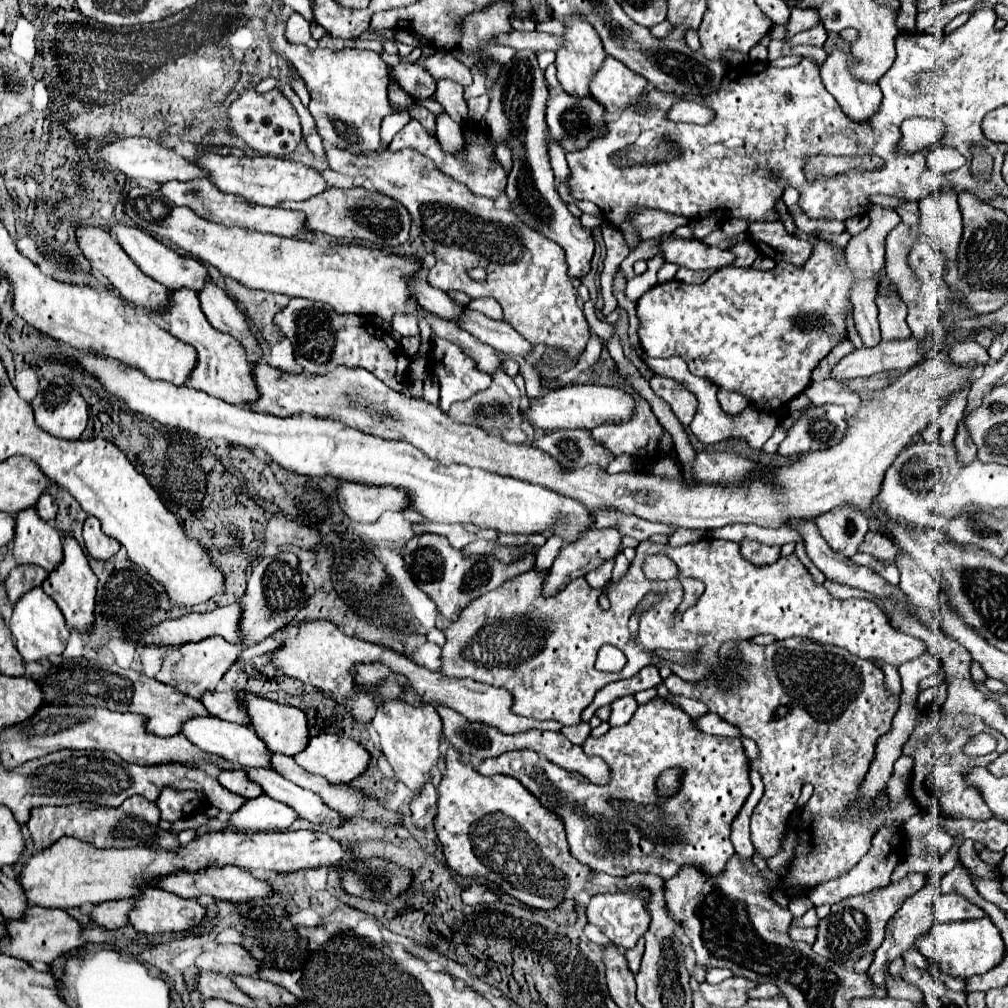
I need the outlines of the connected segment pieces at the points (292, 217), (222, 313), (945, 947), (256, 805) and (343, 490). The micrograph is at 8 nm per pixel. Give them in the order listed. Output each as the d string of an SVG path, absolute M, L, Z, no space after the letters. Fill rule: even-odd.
M170 180L160 186L160 192L164 198L172 200L176 206L188 206L194 210L198 216L210 220L210 222L220 222L224 226L240 226L240 228L250 228L258 232L270 232L286 238L306 238L306 230L302 230L302 214L296 210L284 210L284 208L268 208L268 206L256 206L246 202L244 198L238 198L236 194L224 194L216 186L212 186L208 180L190 180L190 182L178 182Z
M208 280L204 284L204 288L198 292L198 300L200 300L202 312L206 314L208 322L214 328L238 338L248 352L254 352L254 362L258 362L262 352L256 344L254 336L250 334L250 328L246 324L246 316L236 308L234 300L212 280Z
M988 916L970 922L950 922L950 924L936 922L934 928L916 942L916 946L928 960L938 962L944 974L962 980L974 974L986 974L988 970L998 966L1006 956L1006 948L998 934L998 928L990 922Z
M262 794L258 798L246 800L236 812L230 814L228 824L244 832L270 832L270 830L288 830L296 820L296 812Z
M342 482L336 490L336 498L346 516L356 522L374 522L384 510L408 508L406 494L402 494L402 490L358 486L354 482Z

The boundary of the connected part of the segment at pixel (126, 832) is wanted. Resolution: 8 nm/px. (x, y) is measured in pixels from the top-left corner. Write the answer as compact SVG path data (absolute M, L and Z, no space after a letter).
M130 796L118 808L108 806L94 806L94 804L72 804L72 806L40 806L30 812L28 830L32 842L40 848L50 846L62 836L74 836L84 840L96 848L148 848L148 850L178 850L178 834L162 830L158 826L160 812L156 802L148 802L144 796Z

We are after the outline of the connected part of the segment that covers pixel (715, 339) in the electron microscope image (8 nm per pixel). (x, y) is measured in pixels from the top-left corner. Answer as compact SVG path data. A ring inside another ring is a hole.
M818 240L804 266L780 260L772 270L724 268L702 284L682 284L678 280L656 284L638 300L640 340L648 356L682 356L694 376L708 378L728 390L738 390L758 410L774 412L798 396L810 384L812 368L836 344L848 338L846 316L852 310L850 294L854 284L856 278L846 264L844 248L834 248L828 240Z

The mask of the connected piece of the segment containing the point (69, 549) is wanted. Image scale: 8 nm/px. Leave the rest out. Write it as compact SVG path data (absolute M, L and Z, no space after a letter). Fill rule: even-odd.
M72 534L64 536L62 542L64 548L64 560L60 562L58 568L54 568L48 578L42 582L44 592L58 604L58 608L62 610L66 622L70 628L86 632L88 626L94 622L94 598L96 598L96 576L88 566L88 560L80 548L80 544L76 542L76 538Z

